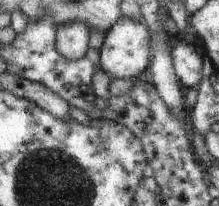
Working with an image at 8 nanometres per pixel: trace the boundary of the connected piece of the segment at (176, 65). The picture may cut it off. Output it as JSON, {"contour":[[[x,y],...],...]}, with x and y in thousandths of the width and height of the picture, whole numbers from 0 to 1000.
{"contour":[[[826,184],[813,214],[781,223],[776,272],[785,330],[813,398],[854,432],[877,417],[900,422],[922,388],[918,320],[927,311],[918,272],[877,223],[845,218]]]}

